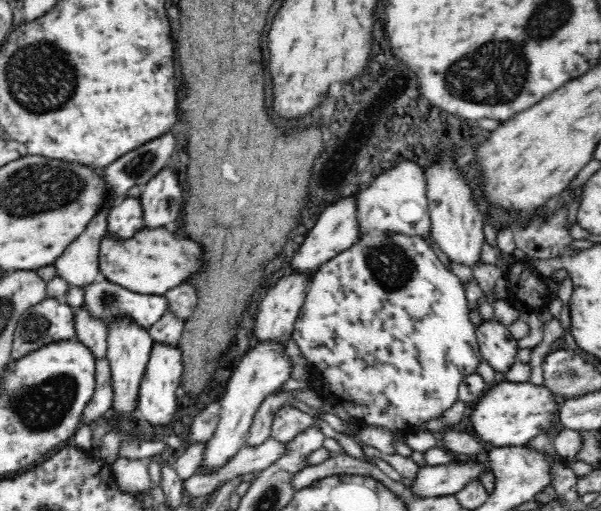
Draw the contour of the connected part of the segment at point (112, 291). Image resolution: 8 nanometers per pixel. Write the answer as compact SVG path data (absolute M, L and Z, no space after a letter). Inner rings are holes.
M103 276L99 277L92 284L86 285L83 291L84 309L94 319L102 321L106 325L106 328L116 319L128 319L128 321L132 321L132 323L148 331L152 324L158 322L164 316L164 312L167 311L168 303L164 295L138 294L115 282L110 282L110 280Z

